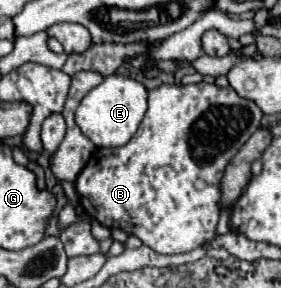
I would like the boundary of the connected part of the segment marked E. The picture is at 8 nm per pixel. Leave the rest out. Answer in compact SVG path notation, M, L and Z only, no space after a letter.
M112 74L108 76L100 86L92 88L80 102L78 110L76 110L76 124L82 130L84 136L88 136L98 148L102 146L124 146L134 132L138 130L146 108L148 108L148 92L146 88L128 78L128 76L118 76Z

